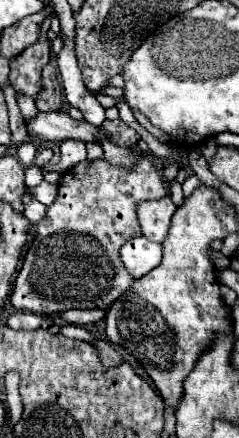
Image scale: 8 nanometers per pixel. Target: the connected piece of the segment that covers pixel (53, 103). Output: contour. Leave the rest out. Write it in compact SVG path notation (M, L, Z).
M48 63L48 67L44 67L42 83L44 83L44 91L40 93L40 97L36 101L38 111L46 113L46 111L58 111L58 109L62 109L64 99L62 99L58 71L56 71L56 65L54 63Z

